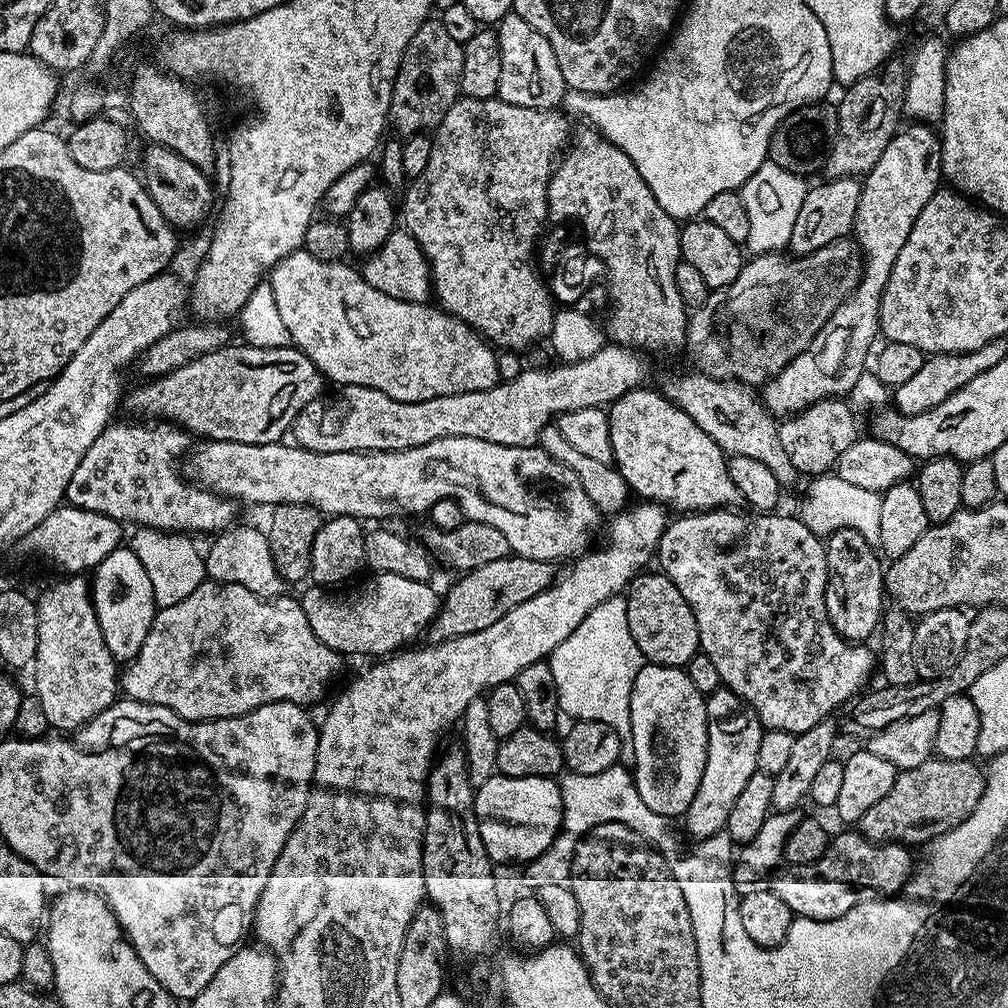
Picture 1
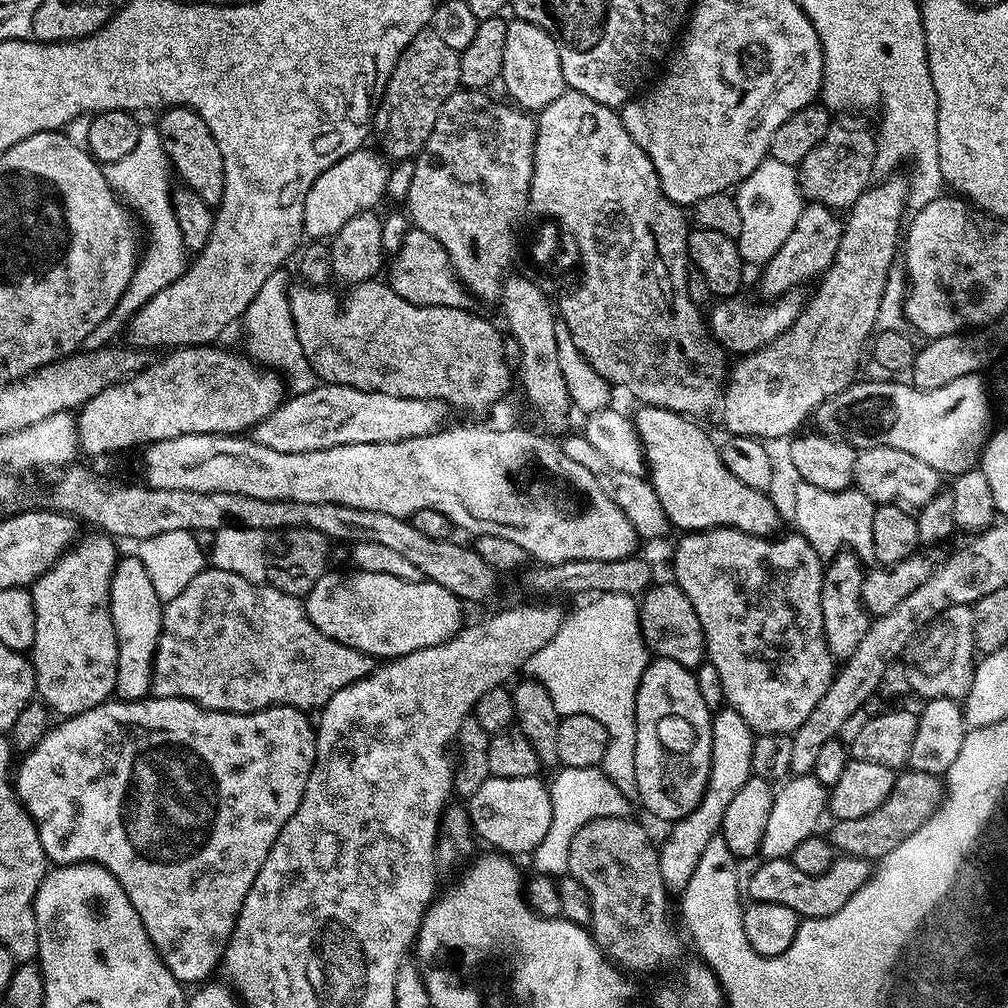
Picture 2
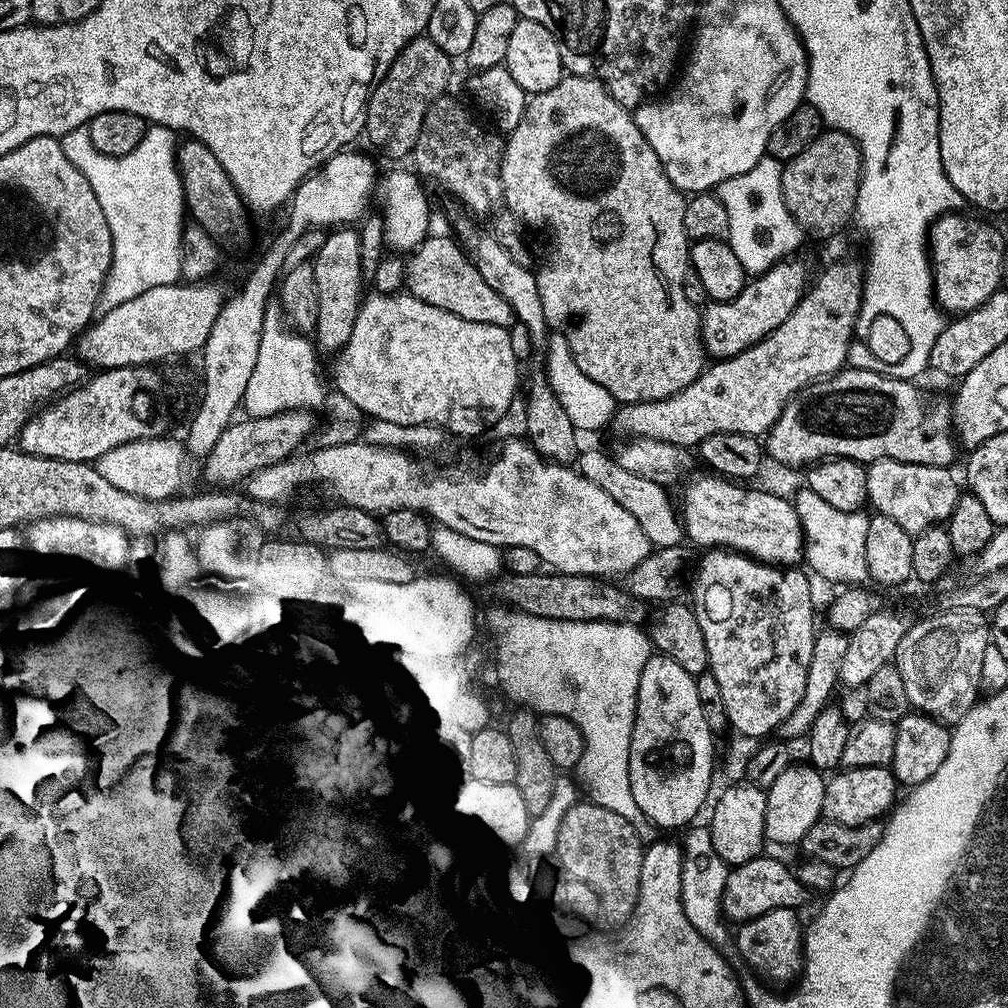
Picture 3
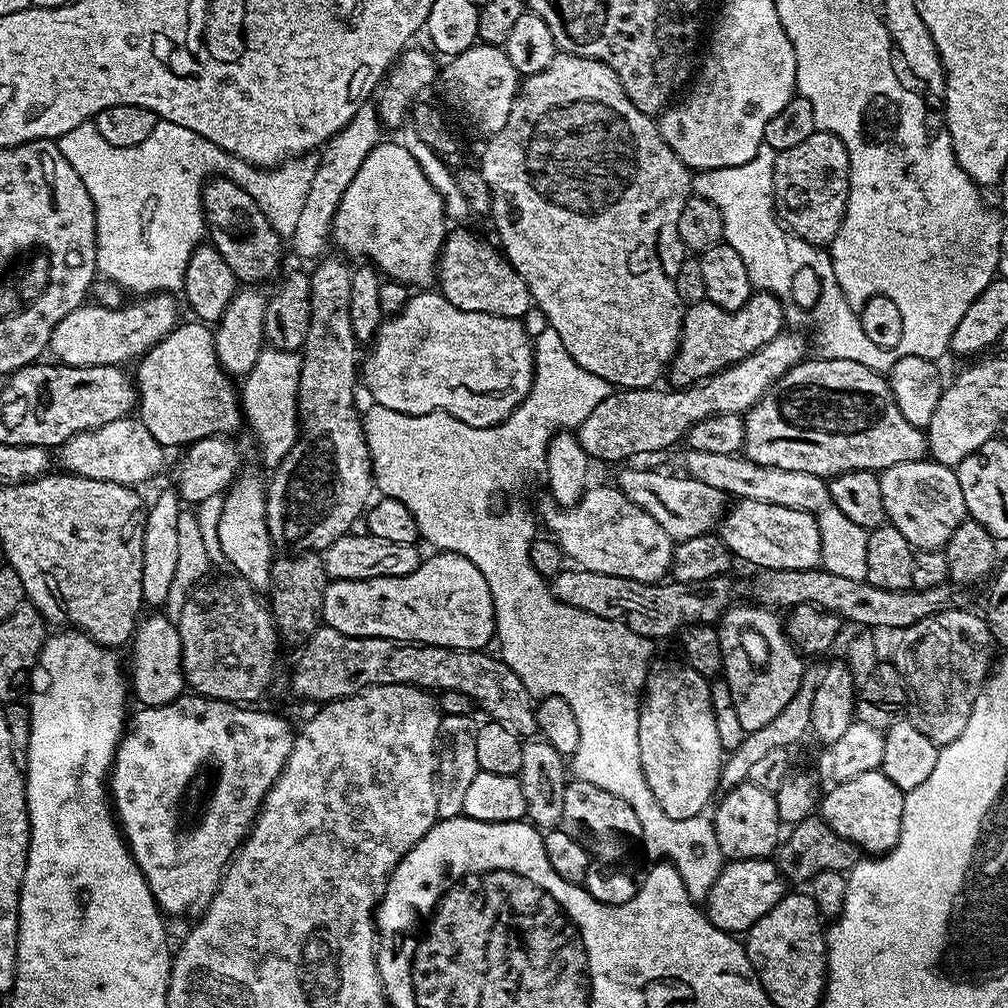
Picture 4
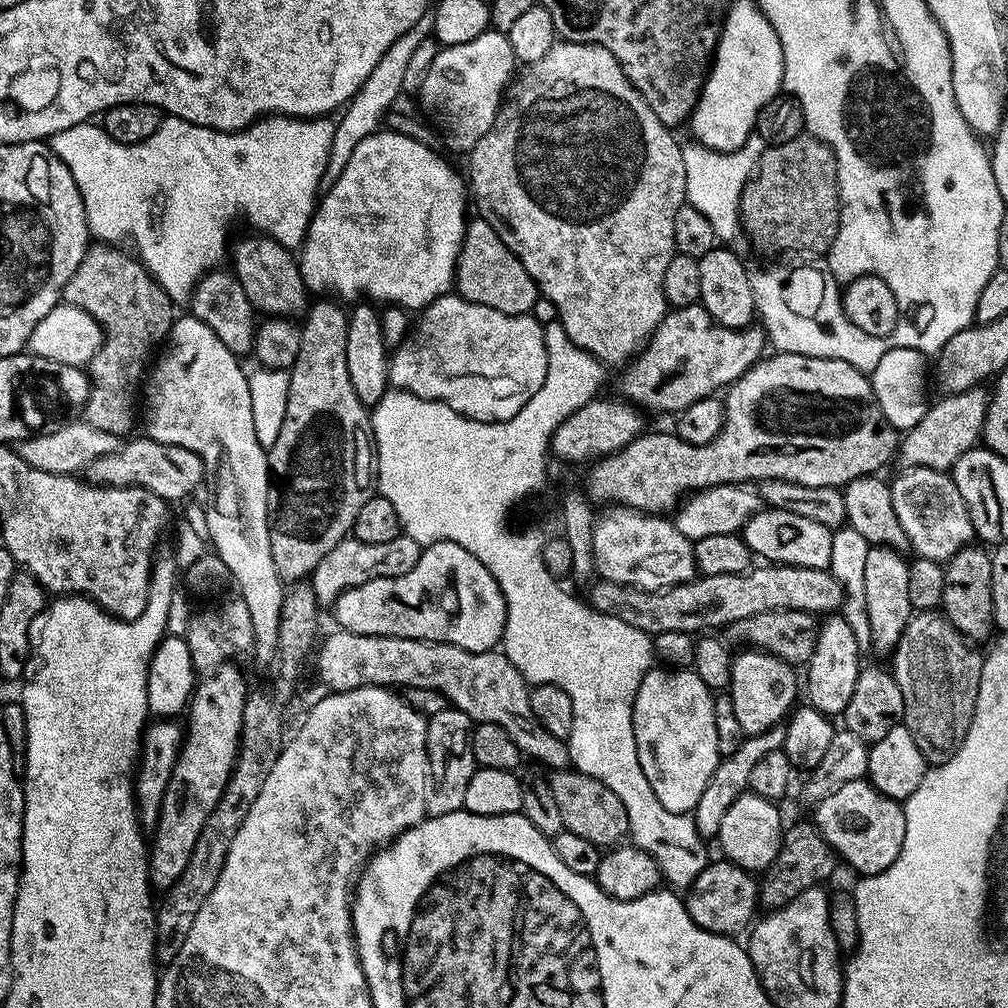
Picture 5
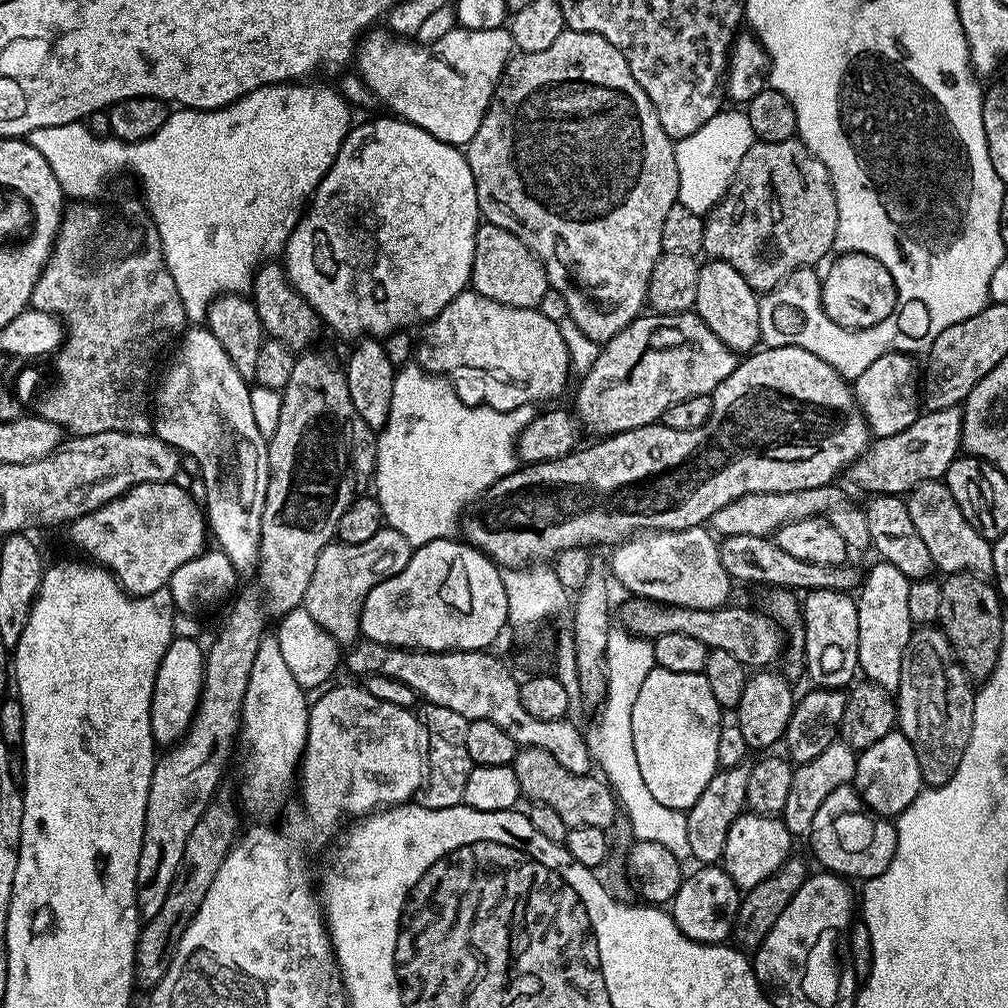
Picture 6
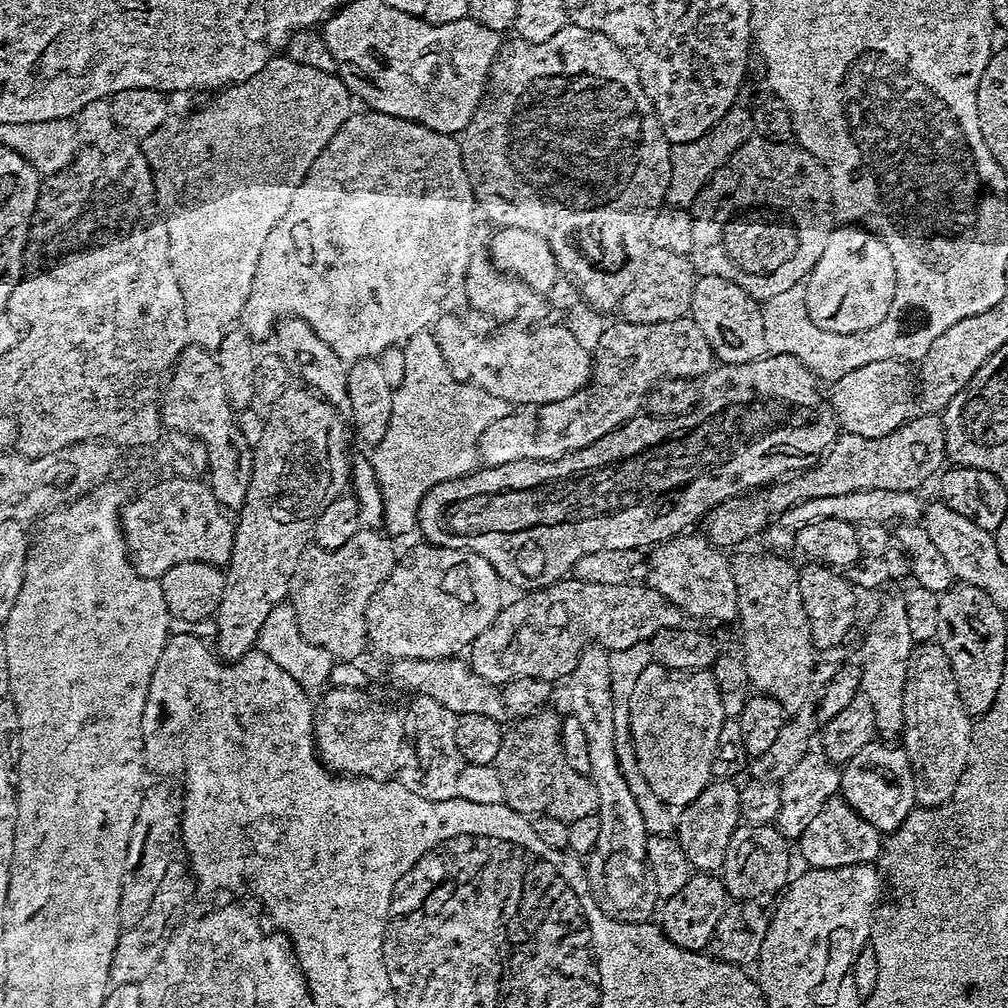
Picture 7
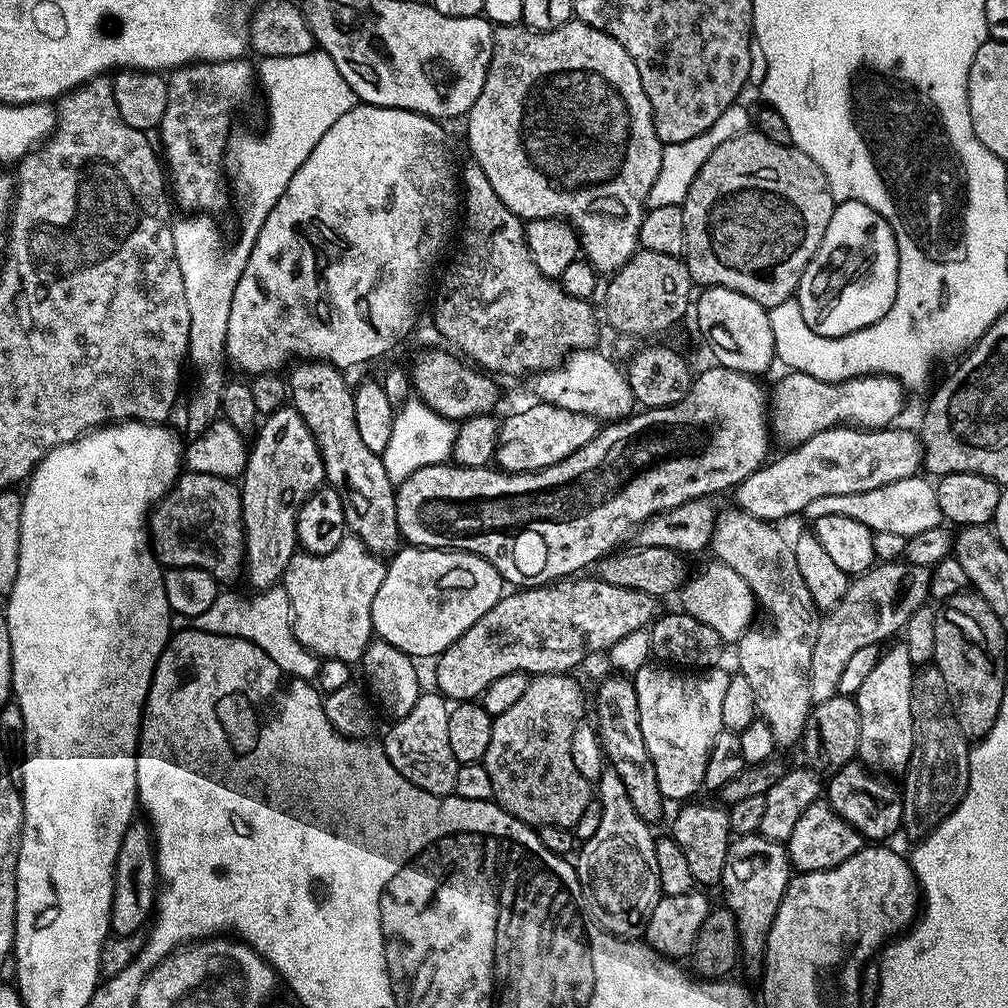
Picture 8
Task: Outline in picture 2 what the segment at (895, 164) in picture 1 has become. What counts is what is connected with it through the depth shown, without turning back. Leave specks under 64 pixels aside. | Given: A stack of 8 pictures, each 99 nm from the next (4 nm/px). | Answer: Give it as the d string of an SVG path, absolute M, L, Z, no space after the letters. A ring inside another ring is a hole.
M892 174L881 180L884 180L881 184L876 182L869 186L858 202L847 209L843 217L844 229L842 242L838 242L838 254L834 254L834 262L819 277L815 285L816 293L807 297L799 318L792 323L790 330L776 336L765 348L741 355L737 359L740 361L731 365L722 393L724 424L731 435L754 436L763 441L791 437L805 427L804 419L807 416L809 419L818 405L857 379L856 367L862 364L863 350L877 327L876 319L882 316L880 303L888 273L894 268L892 258L895 254L897 257L902 242L902 225L906 220L904 207L907 209L910 204L910 184L907 179L899 180L896 174Z

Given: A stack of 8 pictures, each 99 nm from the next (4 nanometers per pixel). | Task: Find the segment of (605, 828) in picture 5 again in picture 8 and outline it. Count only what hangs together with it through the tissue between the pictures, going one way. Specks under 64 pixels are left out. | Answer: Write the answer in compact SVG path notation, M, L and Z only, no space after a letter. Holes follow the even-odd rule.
M562 672L533 675L522 698L518 698L518 702L514 702L514 706L510 706L506 714L498 714L492 721L490 747L486 749L482 763L486 774L490 774L495 803L529 826L572 830L578 818L585 813L587 804L594 800L593 785L582 778L582 774L578 774L578 766L574 766L574 730L585 719L584 692L574 677L575 675Z

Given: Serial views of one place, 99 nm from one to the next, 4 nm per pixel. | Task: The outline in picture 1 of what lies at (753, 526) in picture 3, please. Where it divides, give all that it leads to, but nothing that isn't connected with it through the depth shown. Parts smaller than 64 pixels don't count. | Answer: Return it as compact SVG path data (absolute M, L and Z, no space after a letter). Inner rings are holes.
M648 386L634 388L614 401L607 414L614 467L620 471L629 489L640 495L637 497L641 501L655 502L668 510L673 508L676 514L714 512L717 508L731 509L741 503L738 486L730 482L726 453L702 426L698 426L698 422L694 422L694 418L690 418L690 414L686 414L686 410L670 402L663 391L651 392Z

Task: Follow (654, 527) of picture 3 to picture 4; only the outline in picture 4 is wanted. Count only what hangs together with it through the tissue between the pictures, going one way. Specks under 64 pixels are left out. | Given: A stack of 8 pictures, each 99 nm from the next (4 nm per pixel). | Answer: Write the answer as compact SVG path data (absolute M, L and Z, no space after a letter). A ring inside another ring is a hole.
M632 466L619 469L621 472L614 480L615 487L619 488L634 506L650 514L673 542L709 535L724 519L726 495L722 490L706 486L685 474L667 476L666 473L655 472L652 468L628 467Z

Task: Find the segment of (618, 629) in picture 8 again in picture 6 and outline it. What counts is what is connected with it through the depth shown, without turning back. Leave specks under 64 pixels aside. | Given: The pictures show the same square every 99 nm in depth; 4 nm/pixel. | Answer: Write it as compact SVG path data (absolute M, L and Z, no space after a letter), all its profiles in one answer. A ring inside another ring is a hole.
M628 598L628 601L620 608L620 620L625 629L634 636L643 636L646 640L657 640L662 634L682 634L695 638L702 642L710 650L727 650L738 662L746 666L772 666L779 658L780 652L785 651L786 636L779 624L763 611L755 612L752 608L732 608L725 606L722 608L682 608L679 604L661 604L650 599Z

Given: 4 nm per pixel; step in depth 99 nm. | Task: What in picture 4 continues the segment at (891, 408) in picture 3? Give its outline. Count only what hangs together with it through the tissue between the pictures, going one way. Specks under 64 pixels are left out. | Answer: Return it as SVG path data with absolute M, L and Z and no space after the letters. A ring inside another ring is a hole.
M819 358L801 360L748 411L743 422L742 452L749 460L758 466L802 471L823 478L858 470L879 474L898 462L923 460L928 452L925 433L902 418L902 410L898 410L898 402L894 402L887 379L866 366L858 366L858 362Z

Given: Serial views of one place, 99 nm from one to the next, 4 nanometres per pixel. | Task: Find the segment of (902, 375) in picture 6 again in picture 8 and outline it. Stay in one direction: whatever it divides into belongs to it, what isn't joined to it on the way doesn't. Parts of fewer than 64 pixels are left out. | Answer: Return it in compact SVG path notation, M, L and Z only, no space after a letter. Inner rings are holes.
M795 370L787 373L776 384L776 389L770 392L770 428L784 446L795 446L814 438L827 428L837 426L855 426L865 430L886 428L897 423L900 411L904 408L904 395L906 389L894 376L856 376L853 380L843 380L841 384L831 384L825 380L814 378L805 372Z

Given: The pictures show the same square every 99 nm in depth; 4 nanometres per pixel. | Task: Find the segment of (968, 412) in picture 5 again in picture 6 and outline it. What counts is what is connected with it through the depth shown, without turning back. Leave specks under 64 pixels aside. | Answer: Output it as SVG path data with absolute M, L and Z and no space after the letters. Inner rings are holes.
M959 407L943 408L937 412L925 411L906 430L893 436L882 436L871 441L869 448L852 463L850 475L868 494L899 496L907 494L924 480L938 480L955 462L962 445L962 415Z

